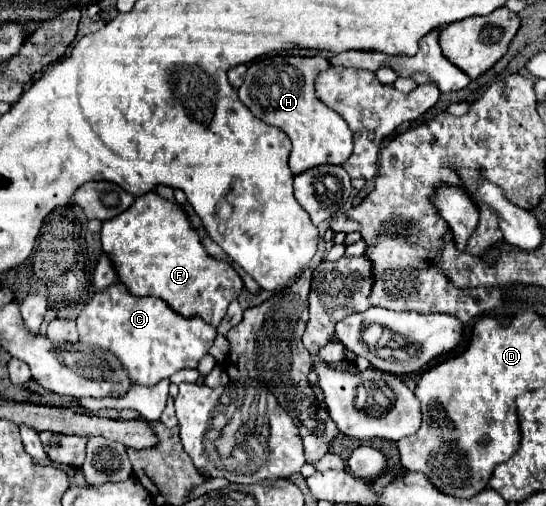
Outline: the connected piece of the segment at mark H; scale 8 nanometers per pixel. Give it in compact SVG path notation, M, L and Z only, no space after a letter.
M266 56L248 68L244 84L238 88L240 102L256 118L280 128L292 140L288 158L292 174L322 164L342 164L352 154L352 132L348 124L338 112L324 106L314 92L314 80L326 68L328 60L322 56Z

